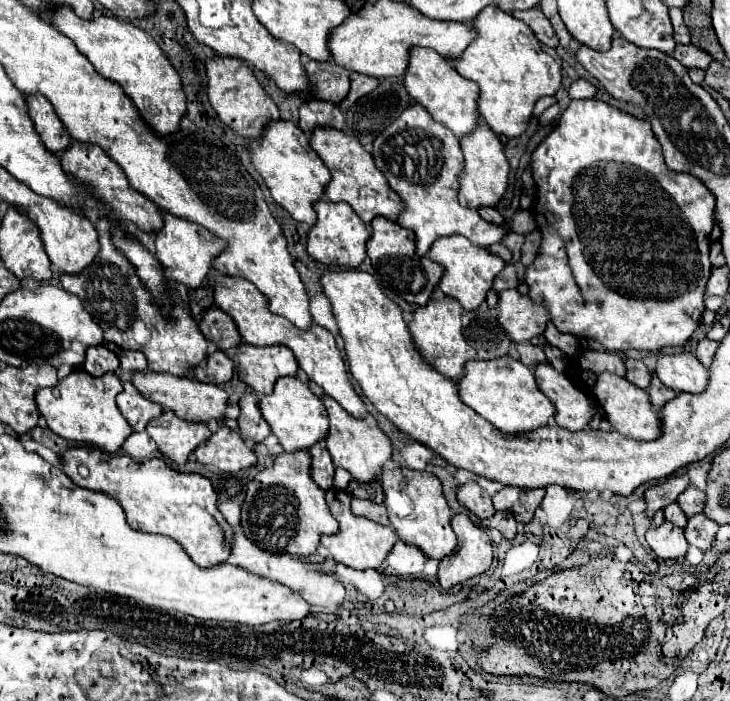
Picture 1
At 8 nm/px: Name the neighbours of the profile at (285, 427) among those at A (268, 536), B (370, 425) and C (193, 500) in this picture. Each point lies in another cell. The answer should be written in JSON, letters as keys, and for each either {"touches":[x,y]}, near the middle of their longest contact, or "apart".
{"A":{"touches":[297,450]},"B":{"touches":[327,416]},"C":"apart"}

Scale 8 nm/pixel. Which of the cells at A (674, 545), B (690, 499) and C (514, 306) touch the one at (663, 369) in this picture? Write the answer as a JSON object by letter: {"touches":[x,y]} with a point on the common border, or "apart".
{"A":"apart","B":"apart","C":"apart"}

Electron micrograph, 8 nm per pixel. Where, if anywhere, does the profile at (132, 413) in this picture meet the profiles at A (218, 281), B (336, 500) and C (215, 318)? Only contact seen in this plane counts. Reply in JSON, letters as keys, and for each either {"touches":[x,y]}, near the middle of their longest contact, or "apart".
{"A":"apart","B":"apart","C":"apart"}

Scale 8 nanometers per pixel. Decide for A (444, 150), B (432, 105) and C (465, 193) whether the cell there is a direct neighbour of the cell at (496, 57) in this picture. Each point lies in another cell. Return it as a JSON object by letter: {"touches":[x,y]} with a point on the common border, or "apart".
{"A":"apart","B":{"touches":[474,83]},"C":{"touches":[488,126]}}

